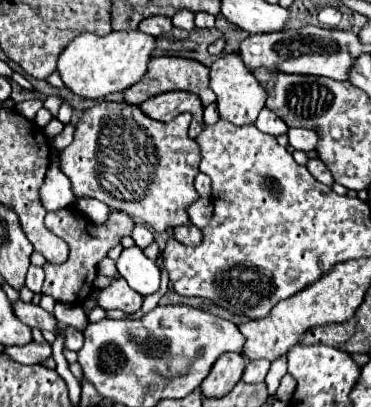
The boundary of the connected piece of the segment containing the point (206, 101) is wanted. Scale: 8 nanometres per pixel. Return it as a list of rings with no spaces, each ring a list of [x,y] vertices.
[[[161,56],[161,58],[153,58],[151,60],[151,68],[147,72],[147,76],[143,76],[137,84],[133,84],[131,88],[125,90],[125,100],[131,104],[139,104],[145,102],[151,96],[163,94],[163,92],[171,92],[171,90],[187,90],[193,92],[201,98],[203,106],[209,106],[211,102],[215,102],[215,94],[209,88],[209,68],[197,60],[189,60],[189,58],[175,58],[175,56]]]

